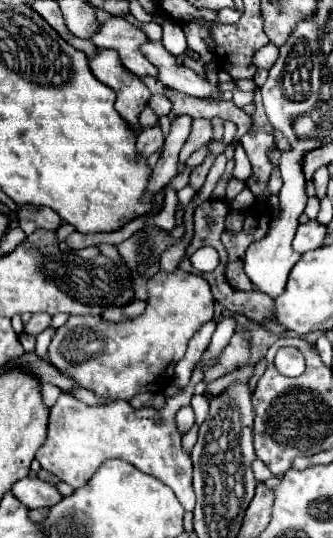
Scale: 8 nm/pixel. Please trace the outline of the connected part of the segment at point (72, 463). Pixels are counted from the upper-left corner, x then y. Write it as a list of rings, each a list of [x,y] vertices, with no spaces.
[[[228,316],[218,322],[218,328],[212,336],[212,342],[208,350],[204,352],[202,360],[196,364],[192,372],[192,380],[186,388],[182,388],[180,394],[166,400],[166,406],[160,410],[154,408],[142,408],[136,410],[124,400],[114,400],[102,406],[88,406],[80,400],[76,400],[72,394],[62,394],[58,402],[50,408],[50,420],[48,420],[48,438],[44,446],[36,452],[36,460],[42,464],[44,470],[56,474],[62,482],[70,484],[72,488],[80,488],[90,480],[90,476],[98,470],[98,466],[104,460],[120,458],[130,464],[134,464],[138,470],[158,478],[166,486],[170,486],[176,494],[176,498],[182,502],[186,510],[194,508],[194,490],[192,490],[192,462],[190,456],[182,450],[182,436],[176,428],[174,414],[178,408],[190,404],[190,398],[194,394],[194,386],[202,380],[202,370],[208,366],[220,350],[228,344],[232,332],[236,328],[236,316]]]

